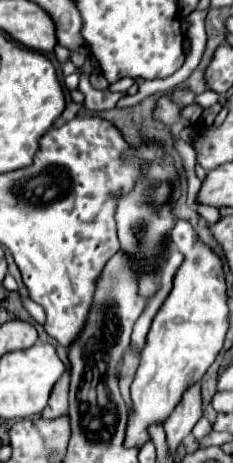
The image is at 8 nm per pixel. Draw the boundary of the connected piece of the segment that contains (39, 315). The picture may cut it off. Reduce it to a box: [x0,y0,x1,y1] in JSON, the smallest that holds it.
[23,299,45,323]

